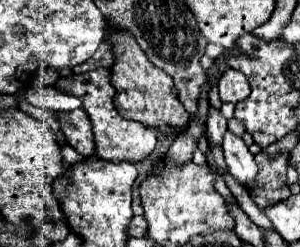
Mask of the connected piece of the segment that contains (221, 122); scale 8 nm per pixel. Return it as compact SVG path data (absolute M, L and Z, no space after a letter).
M210 109L208 121L206 121L206 139L214 141L214 145L222 143L222 133L226 133L226 119L218 109Z

